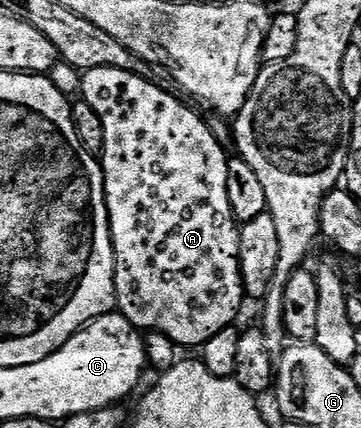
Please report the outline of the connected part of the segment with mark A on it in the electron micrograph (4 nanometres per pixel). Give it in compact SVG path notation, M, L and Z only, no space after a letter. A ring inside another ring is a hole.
M98 67L83 70L80 78L79 96L84 97L83 104L92 109L102 119L104 127L104 151L102 164L104 167L104 202L108 208L108 226L114 247L116 260L116 309L135 329L147 331L153 329L164 337L169 337L176 345L196 345L203 347L218 331L229 328L232 321L240 313L246 302L242 271L240 270L240 225L234 211L230 207L230 194L226 192L226 171L230 160L225 146L216 141L212 134L211 124L203 121L188 105L183 105L172 93L167 93L152 79L140 77L130 71L118 71L114 67Z

